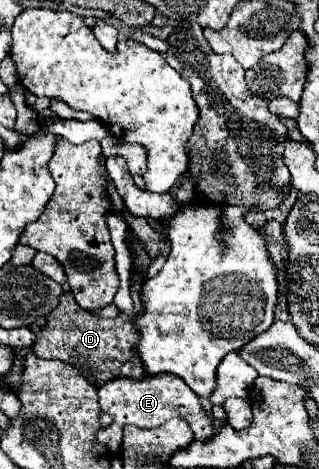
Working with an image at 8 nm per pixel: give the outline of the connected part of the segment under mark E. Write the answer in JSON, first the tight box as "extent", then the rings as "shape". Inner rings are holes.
{"extent":[97,374,217,452],"shape":[[[159,374],[159,378],[141,378],[141,380],[117,378],[117,382],[107,382],[107,386],[99,388],[99,406],[103,412],[113,416],[113,424],[97,432],[97,442],[107,446],[111,452],[119,452],[123,424],[135,424],[139,428],[155,428],[179,416],[191,426],[195,440],[199,442],[207,442],[213,434],[217,434],[213,418],[201,406],[199,396],[193,390],[187,390],[187,386],[183,386],[183,380],[173,374]]]}

